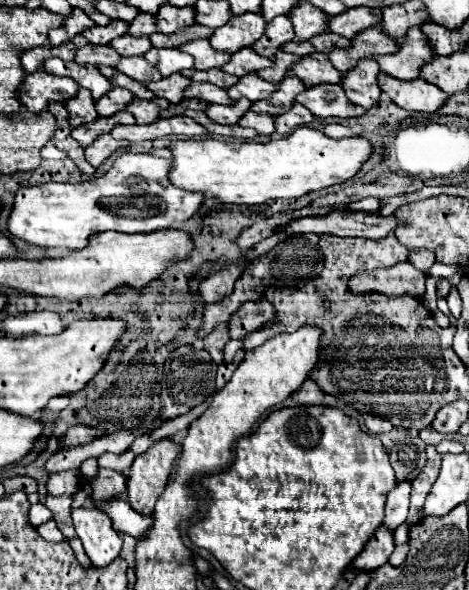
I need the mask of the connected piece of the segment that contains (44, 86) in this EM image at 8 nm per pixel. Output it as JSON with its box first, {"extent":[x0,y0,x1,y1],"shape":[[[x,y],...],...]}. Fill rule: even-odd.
{"extent":[19,74,79,112],"shape":[[[27,74],[23,86],[19,88],[19,100],[33,112],[43,112],[51,102],[67,102],[75,98],[79,84],[71,78],[61,78],[55,74]]]}

